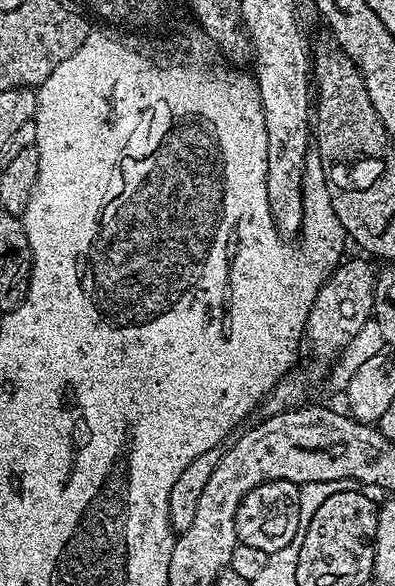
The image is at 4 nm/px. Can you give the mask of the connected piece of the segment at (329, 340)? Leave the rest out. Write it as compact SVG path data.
M346 257L341 265L334 269L328 280L319 288L307 316L303 338L321 362L332 363L342 350L346 350L349 341L356 338L357 333L364 330L374 317L373 290L377 287L378 271L375 266L373 270L374 263L368 257L360 257Z

